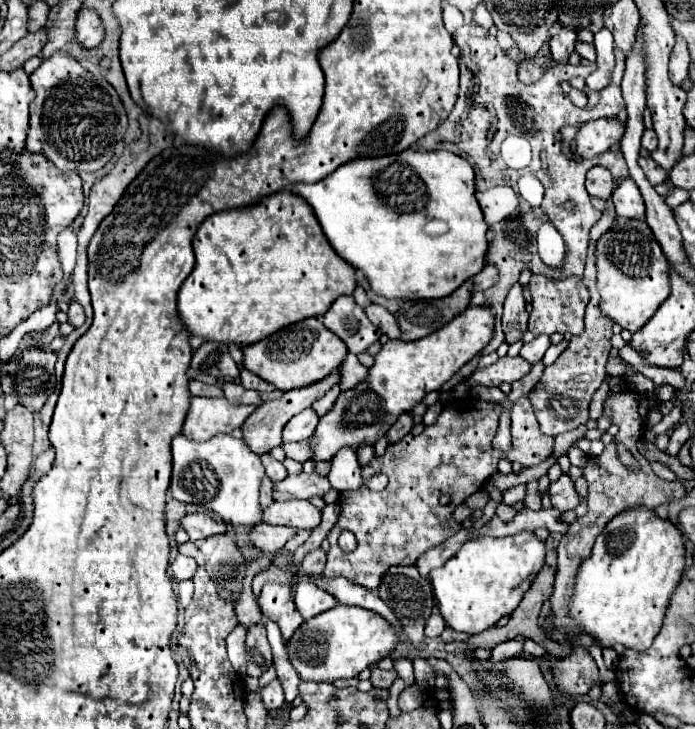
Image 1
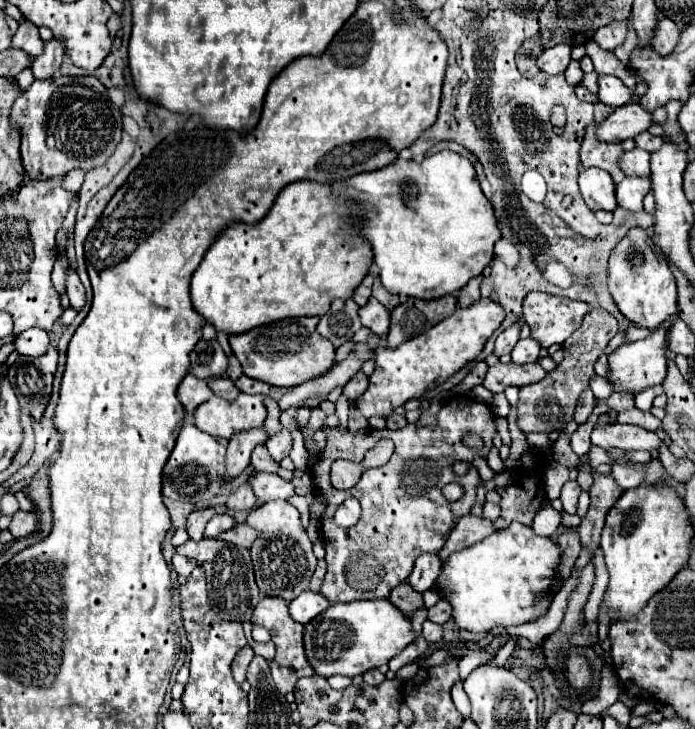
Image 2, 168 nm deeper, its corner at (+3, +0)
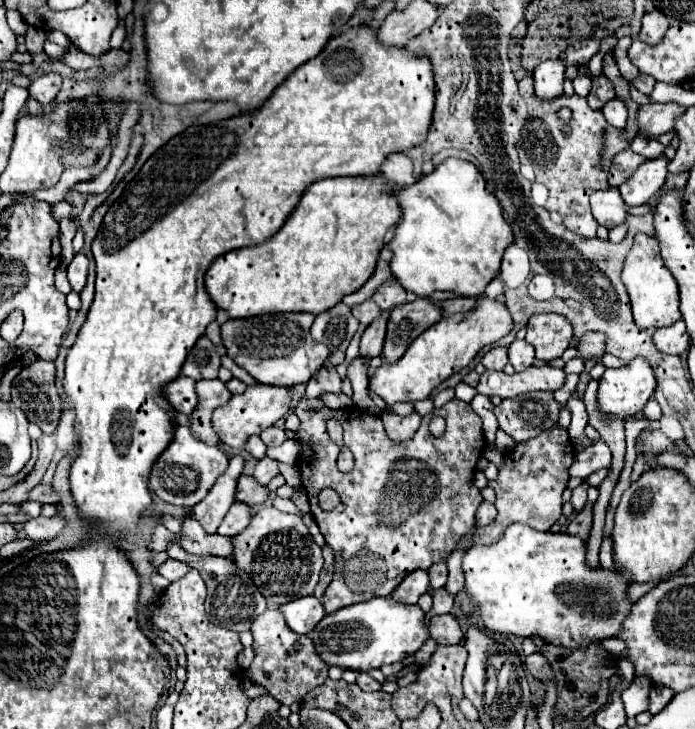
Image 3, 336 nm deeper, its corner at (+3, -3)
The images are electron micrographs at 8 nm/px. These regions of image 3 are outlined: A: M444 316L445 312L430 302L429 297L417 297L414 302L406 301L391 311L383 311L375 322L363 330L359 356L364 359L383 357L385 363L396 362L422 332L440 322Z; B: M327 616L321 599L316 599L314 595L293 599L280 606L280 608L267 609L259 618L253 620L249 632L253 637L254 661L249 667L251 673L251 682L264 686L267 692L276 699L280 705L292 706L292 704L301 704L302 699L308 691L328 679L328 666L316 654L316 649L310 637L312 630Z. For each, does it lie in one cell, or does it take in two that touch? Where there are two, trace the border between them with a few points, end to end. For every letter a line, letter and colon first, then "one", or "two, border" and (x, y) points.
A: two, border (391, 311), (386, 323), (381, 356)
B: two, border (279, 608), (285, 623), (290, 628), (298, 633), (309, 636)

